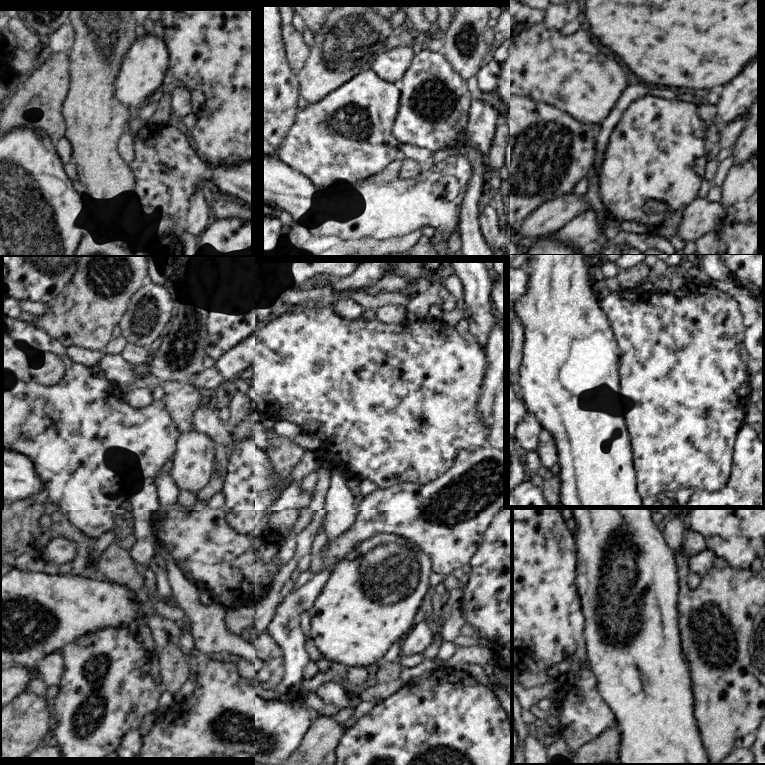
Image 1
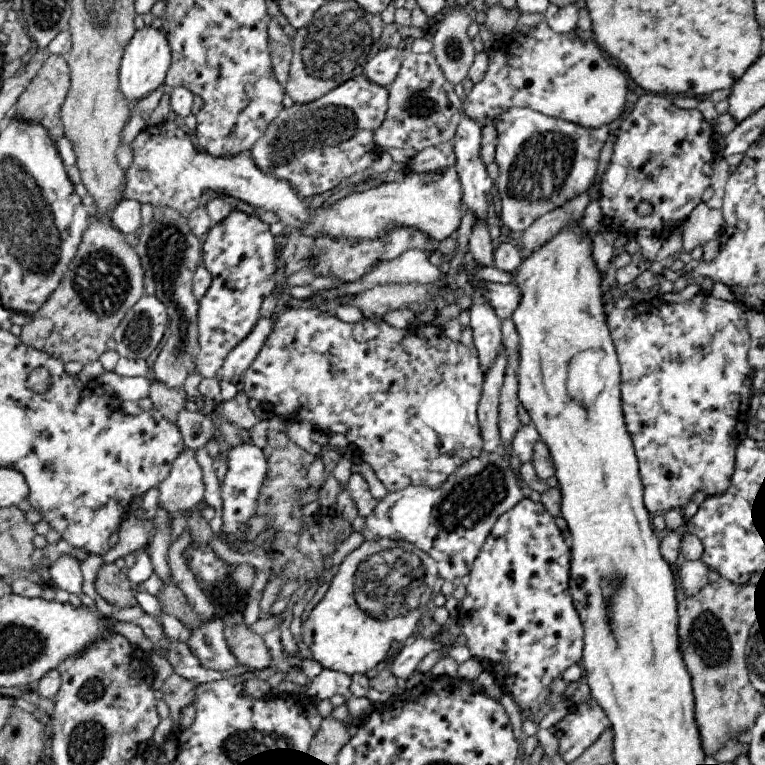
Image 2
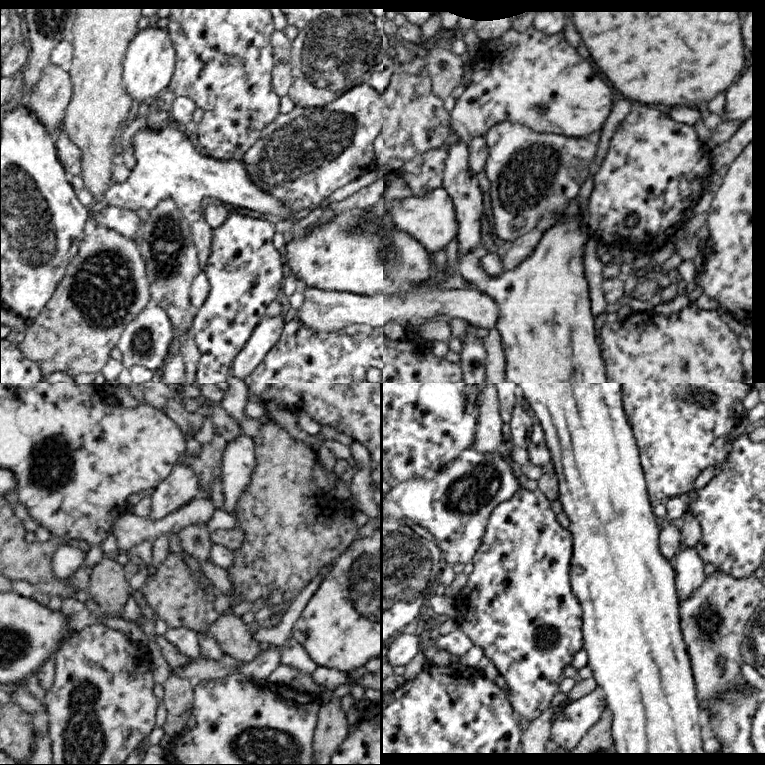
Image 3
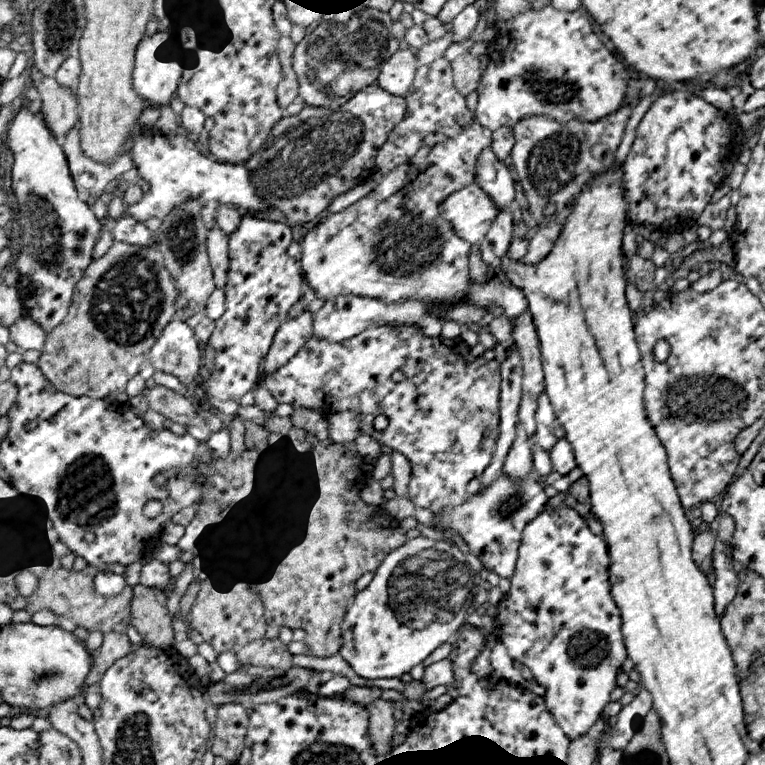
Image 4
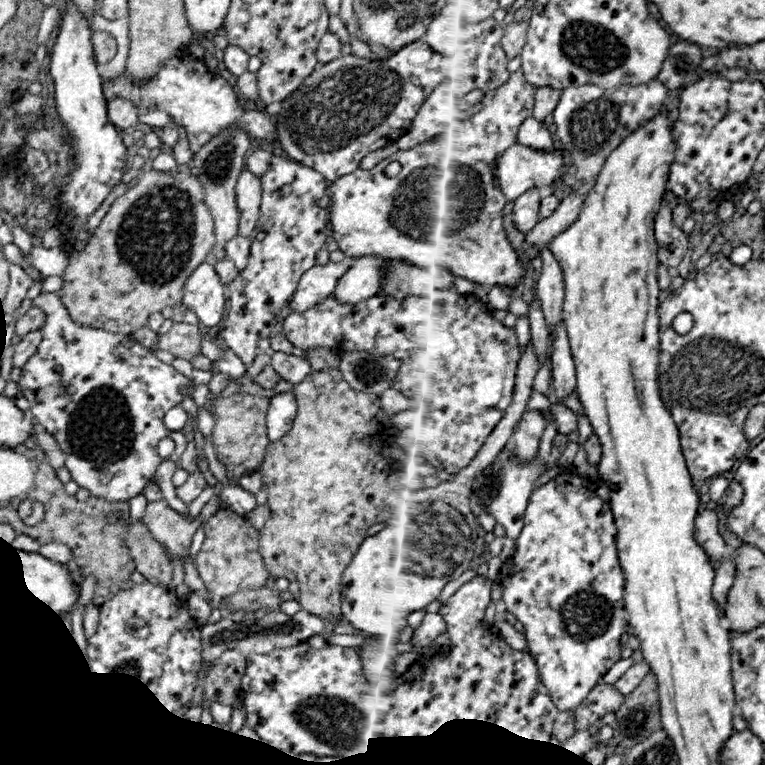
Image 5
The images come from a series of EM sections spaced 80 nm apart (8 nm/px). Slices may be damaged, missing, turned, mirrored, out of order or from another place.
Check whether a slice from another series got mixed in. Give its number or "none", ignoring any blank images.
none

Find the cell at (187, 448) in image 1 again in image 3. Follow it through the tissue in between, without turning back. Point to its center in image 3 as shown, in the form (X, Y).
(183, 487)

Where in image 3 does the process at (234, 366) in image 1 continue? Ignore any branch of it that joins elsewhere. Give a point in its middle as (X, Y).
(266, 336)

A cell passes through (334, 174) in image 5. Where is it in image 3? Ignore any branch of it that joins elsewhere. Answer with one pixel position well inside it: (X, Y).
(305, 156)

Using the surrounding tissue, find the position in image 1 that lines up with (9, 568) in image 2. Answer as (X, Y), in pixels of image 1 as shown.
(11, 545)

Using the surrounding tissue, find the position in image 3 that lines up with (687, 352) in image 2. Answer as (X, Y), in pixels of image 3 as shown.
(674, 364)

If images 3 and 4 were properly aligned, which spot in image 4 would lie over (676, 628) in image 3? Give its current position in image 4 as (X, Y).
(716, 630)

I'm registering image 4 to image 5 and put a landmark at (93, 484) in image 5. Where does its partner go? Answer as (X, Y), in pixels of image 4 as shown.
(85, 552)

